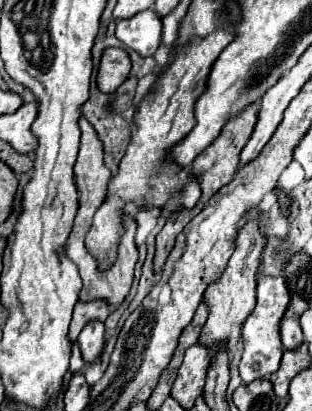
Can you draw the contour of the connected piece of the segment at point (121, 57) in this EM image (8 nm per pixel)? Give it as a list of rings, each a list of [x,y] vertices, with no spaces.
[[[107,48],[101,58],[97,86],[101,92],[111,94],[115,92],[129,76],[131,60],[123,48]]]

